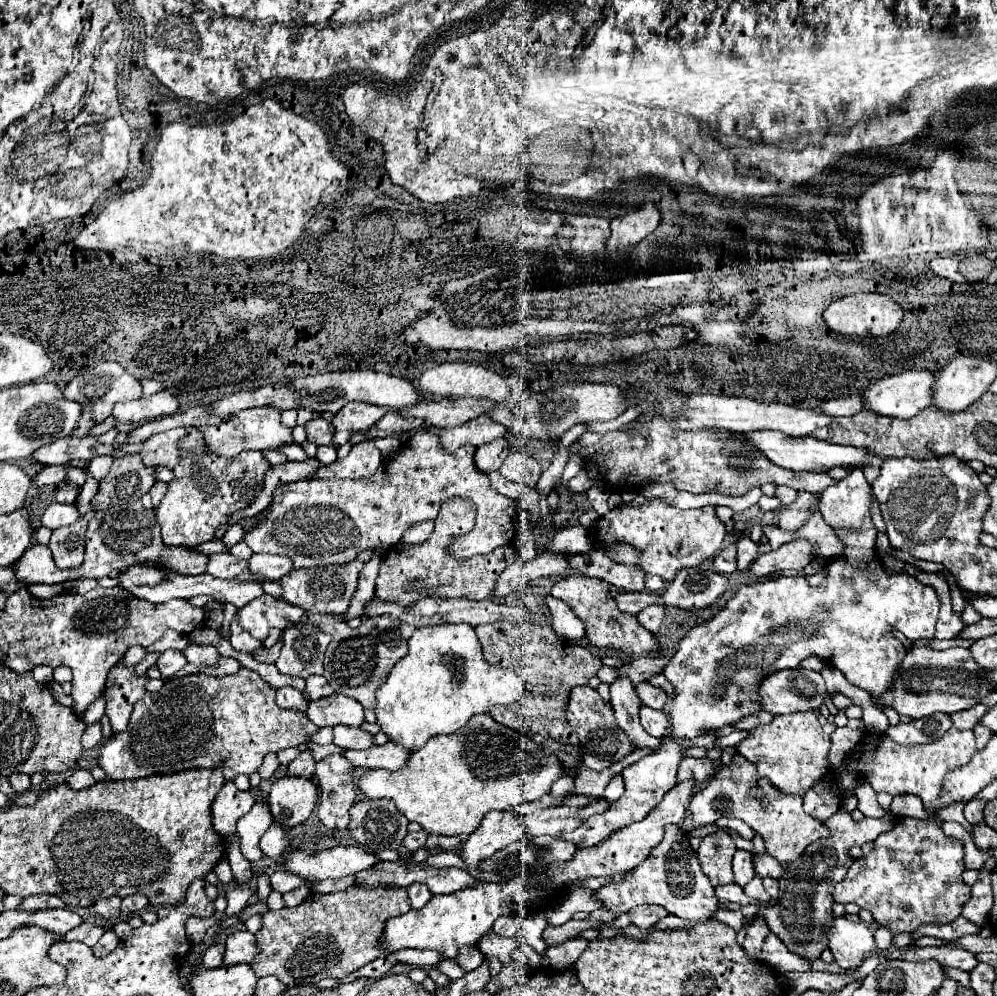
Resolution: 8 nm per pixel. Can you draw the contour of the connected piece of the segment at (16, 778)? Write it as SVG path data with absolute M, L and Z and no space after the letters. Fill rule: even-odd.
M11 774L7 780L15 792L25 792L29 788L29 776L27 774Z

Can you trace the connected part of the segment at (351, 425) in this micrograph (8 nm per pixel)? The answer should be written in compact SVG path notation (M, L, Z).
M349 402L341 412L333 416L335 424L335 444L347 444L353 432L365 432L369 430L379 418L385 416L385 408L375 404L361 404L361 402Z

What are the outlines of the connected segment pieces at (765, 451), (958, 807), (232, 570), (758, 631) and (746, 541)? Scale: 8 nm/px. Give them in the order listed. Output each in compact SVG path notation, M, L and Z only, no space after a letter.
M759 430L759 432L747 432L741 434L741 440L749 442L751 446L755 446L763 456L767 456L773 464L789 468L793 472L803 472L803 470L831 470L835 466L863 466L871 462L871 454L867 454L861 448L853 448L853 446L839 446L839 444L829 444L825 440L817 440L815 436L785 436L783 432L775 432L775 430Z
M949 804L949 808L941 808L939 818L951 820L951 822L959 822L967 832L971 832L973 826L965 820L965 816L963 816L963 806L965 806L965 804Z
M213 554L209 558L209 574L215 578L237 578L237 580L255 580L261 582L259 574L249 572L249 560L239 560L233 554Z
M829 560L825 564L825 580L823 584L819 584L817 588L811 588L807 584L805 578L793 578L793 576L779 576L779 578L761 578L759 582L755 584L749 584L749 586L741 586L737 590L737 594L727 602L727 606L717 612L711 620L707 622L701 622L699 626L695 626L681 642L679 642L679 648L675 652L675 656L669 660L667 668L665 668L665 676L675 684L677 688L677 694L675 698L671 698L671 724L673 724L673 736L679 736L679 738L695 738L695 736L701 736L705 730L715 730L715 728L721 728L725 724L731 724L731 722L737 722L741 718L745 718L747 714L753 714L761 708L757 708L757 688L753 688L753 684L757 684L757 680L761 680L761 676L765 672L773 672L773 670L781 670L781 668L799 668L799 662L811 654L817 654L821 656L823 660L829 660L834 667L841 670L844 676L848 680L848 676L851 676L851 684L867 690L869 694L883 694L887 692L891 686L893 686L893 680L895 680L895 672L899 668L899 664L903 662L903 644L893 636L893 628L897 628L901 634L905 634L909 640L919 640L919 638L933 638L935 634L935 622L937 622L937 616L939 616L939 598L935 594L935 590L931 586L925 586L921 582L917 582L915 576L895 576L891 572L883 572L883 564L853 564L853 560Z
M743 534L737 542L737 568L745 570L749 568L749 564L759 556L759 546L747 536Z

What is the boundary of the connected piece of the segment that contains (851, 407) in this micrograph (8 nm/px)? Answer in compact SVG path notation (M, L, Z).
M849 394L849 396L839 396L823 402L819 406L823 412L829 412L829 416L853 416L865 408L863 394Z

